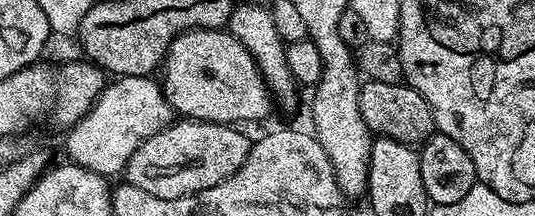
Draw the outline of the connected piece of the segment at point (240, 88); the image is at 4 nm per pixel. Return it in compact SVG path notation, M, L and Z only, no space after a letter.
M197 29L181 33L169 45L161 68L162 75L163 96L172 112L179 117L200 119L206 123L244 125L243 123L255 123L258 119L265 118L273 108L271 90L264 83L249 49L245 49L245 45L241 45L241 41L237 41L237 37L233 37L226 29Z

